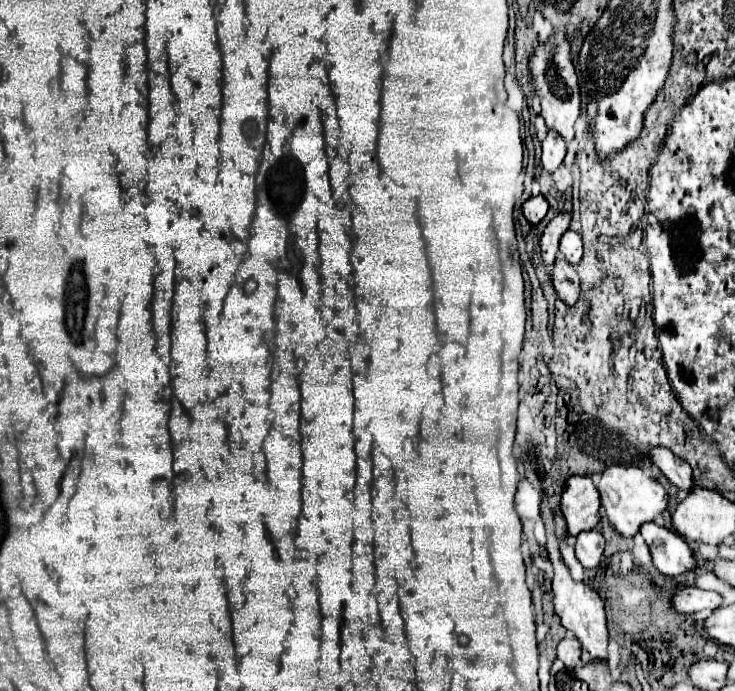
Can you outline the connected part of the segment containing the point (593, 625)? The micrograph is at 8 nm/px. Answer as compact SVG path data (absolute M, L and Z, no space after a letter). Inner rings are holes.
M542 502L542 520L546 526L546 552L554 564L554 582L552 582L552 590L554 590L554 608L556 614L562 620L562 626L572 630L576 634L576 638L582 642L582 664L588 662L608 662L608 630L606 630L606 614L604 614L604 602L600 600L598 592L594 592L590 586L572 580L560 550L558 550L558 538L556 538L556 528L554 528L554 514L548 508L548 502Z

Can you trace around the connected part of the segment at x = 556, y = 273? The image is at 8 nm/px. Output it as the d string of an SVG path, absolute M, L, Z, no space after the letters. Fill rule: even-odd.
M558 258L554 262L554 268L552 268L552 284L554 284L554 290L556 290L558 298L564 304L574 306L578 302L578 296L580 296L578 274L576 274L574 266L570 266L564 258Z

